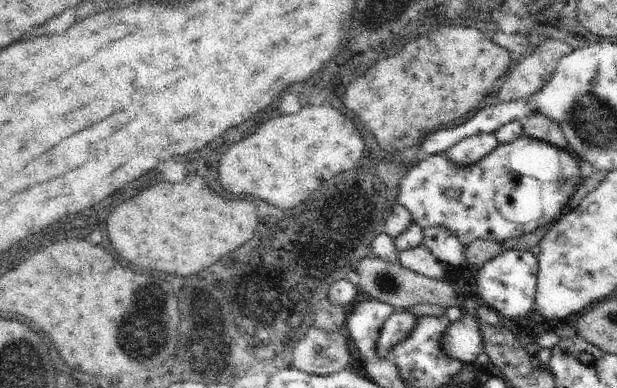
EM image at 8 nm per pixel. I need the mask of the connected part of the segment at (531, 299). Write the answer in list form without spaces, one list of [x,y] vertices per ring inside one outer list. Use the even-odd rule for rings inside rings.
[[[505,248],[493,260],[489,260],[481,268],[477,268],[473,296],[477,298],[479,306],[487,306],[489,310],[495,310],[499,316],[505,316],[509,320],[523,318],[535,306],[537,270],[539,270],[539,262],[531,252]]]

